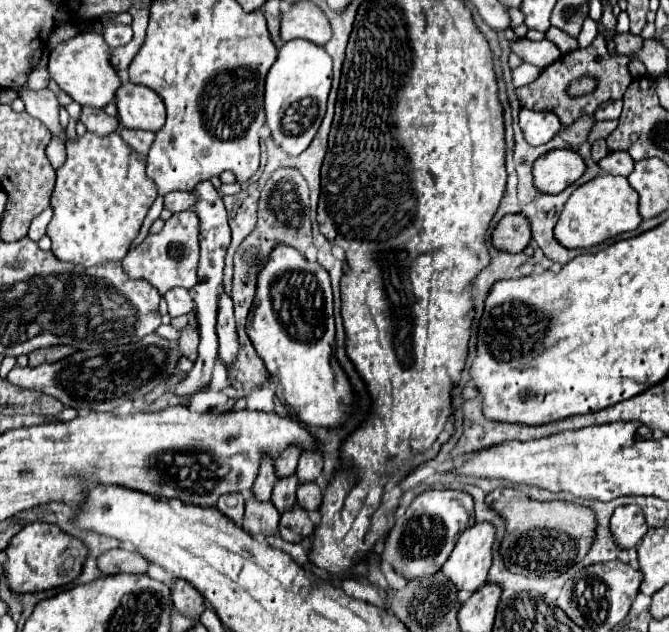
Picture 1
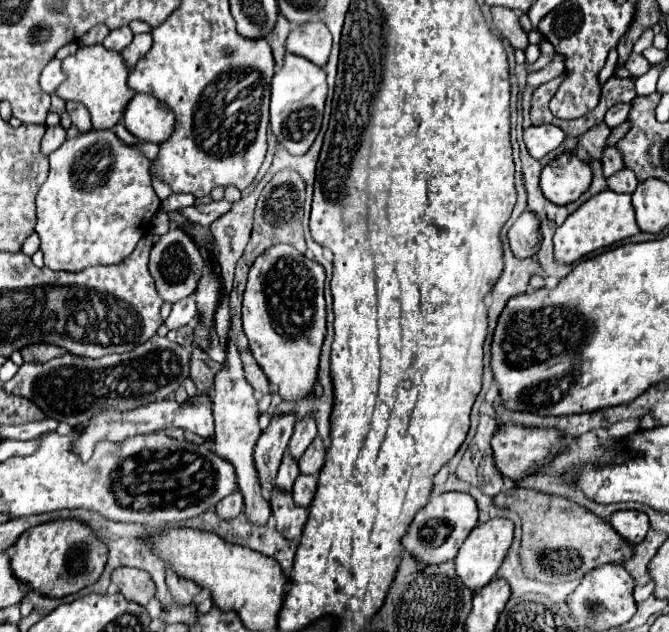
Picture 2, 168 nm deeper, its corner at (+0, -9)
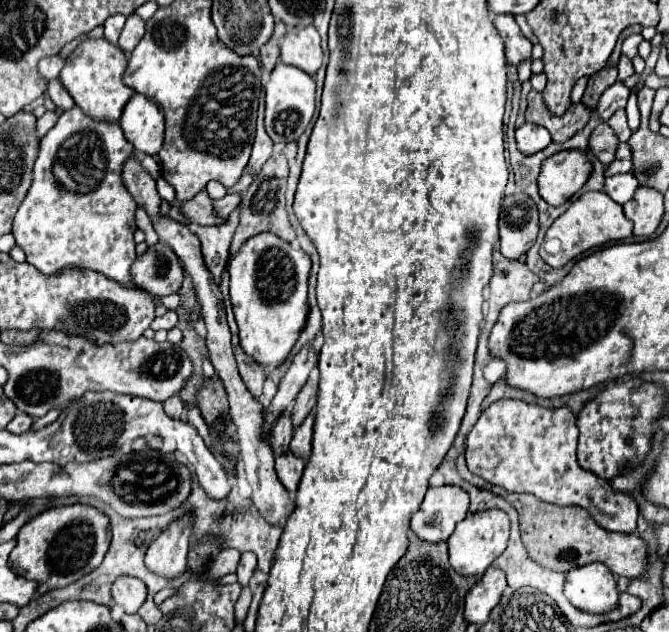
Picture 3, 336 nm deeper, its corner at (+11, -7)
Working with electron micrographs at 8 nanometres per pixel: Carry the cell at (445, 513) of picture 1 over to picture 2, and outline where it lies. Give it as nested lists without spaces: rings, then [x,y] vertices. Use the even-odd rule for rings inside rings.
[[[445,492],[431,496],[431,500],[417,512],[409,530],[401,538],[403,550],[417,560],[427,564],[443,564],[453,560],[469,532],[477,526],[477,504],[469,494],[463,492]]]

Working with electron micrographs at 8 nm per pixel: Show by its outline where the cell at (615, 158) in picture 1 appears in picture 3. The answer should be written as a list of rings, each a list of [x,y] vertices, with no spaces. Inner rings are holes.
[[[616,174],[606,178],[606,194],[618,204],[626,204],[634,196],[638,186],[640,184],[634,174]]]

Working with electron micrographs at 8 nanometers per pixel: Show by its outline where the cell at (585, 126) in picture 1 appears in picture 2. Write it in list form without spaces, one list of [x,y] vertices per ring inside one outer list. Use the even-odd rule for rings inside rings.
[[[597,124],[591,130],[587,130],[583,136],[579,136],[577,142],[579,142],[579,146],[583,146],[591,154],[591,158],[599,160],[603,148],[605,148],[605,140],[607,140],[609,132],[611,130],[607,128],[607,124]]]

